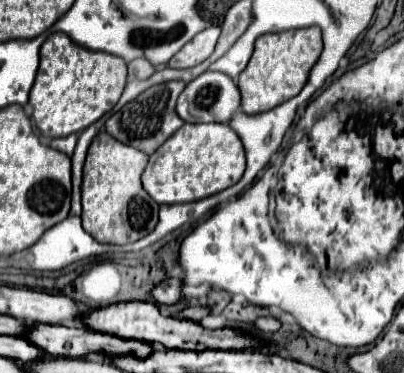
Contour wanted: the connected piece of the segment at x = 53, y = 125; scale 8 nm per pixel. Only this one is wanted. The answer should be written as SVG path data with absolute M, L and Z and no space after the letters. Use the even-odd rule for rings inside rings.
M54 32L40 48L40 68L30 90L36 128L50 138L82 132L114 108L126 86L126 62L114 54L94 52L74 44L66 34Z

